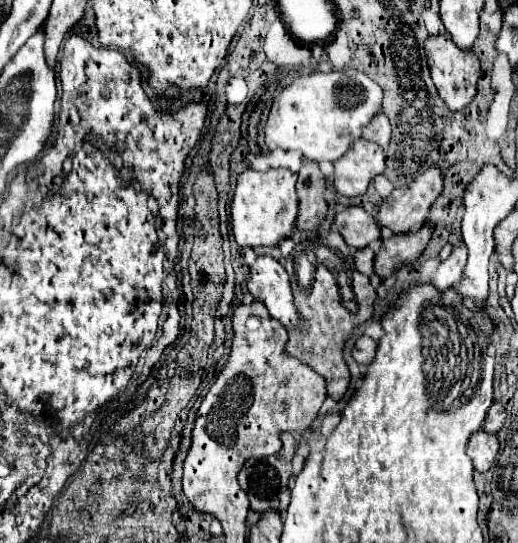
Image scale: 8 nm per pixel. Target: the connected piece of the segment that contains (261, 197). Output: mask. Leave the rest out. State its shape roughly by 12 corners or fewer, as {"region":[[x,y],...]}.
{"region":[[246,170],[232,198],[240,248],[274,248],[298,218],[296,174]]}

